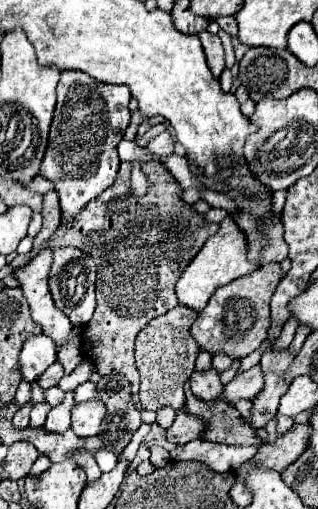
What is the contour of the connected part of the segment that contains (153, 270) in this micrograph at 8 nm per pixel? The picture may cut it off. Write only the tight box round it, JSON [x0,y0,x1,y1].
[43,162,219,398]

